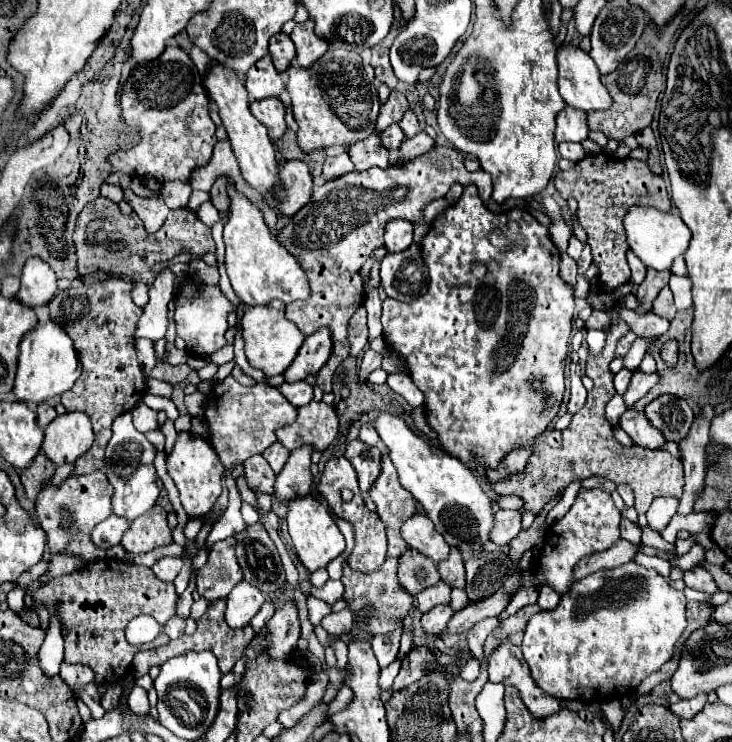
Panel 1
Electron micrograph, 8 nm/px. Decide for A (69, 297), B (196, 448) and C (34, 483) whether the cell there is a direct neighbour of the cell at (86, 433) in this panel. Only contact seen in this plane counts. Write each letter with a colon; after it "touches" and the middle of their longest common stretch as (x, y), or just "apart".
A: touches (91, 427)
B: apart
C: touches (48, 457)

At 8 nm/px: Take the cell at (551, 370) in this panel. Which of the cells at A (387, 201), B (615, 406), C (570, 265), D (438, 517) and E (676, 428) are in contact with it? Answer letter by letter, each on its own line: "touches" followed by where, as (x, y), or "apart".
A: touches (477, 191)
B: apart
C: touches (560, 275)
D: touches (454, 457)
E: apart

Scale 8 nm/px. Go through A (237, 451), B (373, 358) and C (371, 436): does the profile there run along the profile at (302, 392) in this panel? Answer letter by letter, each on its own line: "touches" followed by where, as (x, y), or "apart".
A: touches (285, 398)
B: apart
C: apart

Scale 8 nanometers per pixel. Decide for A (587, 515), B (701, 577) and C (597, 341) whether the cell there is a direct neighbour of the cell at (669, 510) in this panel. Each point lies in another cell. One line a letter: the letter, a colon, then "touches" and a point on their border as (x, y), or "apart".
A: apart
B: apart
C: apart

